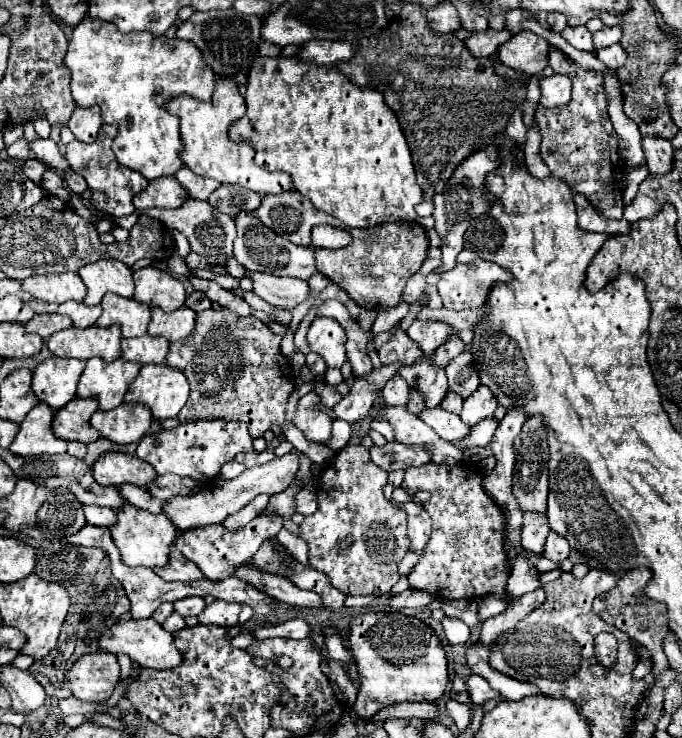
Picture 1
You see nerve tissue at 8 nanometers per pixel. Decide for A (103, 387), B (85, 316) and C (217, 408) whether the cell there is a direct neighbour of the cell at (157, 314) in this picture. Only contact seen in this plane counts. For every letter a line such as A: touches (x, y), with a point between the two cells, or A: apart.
A: apart
B: apart
C: touches (189, 333)

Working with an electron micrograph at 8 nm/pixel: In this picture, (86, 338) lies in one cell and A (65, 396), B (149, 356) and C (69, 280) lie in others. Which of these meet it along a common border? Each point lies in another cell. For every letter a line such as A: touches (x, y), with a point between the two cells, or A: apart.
A: touches (68, 357)
B: touches (120, 347)
C: apart

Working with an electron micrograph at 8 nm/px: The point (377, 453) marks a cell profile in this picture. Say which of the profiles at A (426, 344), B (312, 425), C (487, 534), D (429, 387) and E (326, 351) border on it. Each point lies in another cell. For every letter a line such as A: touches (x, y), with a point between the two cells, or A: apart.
A: apart
B: apart
C: touches (418, 466)
D: apart
E: apart

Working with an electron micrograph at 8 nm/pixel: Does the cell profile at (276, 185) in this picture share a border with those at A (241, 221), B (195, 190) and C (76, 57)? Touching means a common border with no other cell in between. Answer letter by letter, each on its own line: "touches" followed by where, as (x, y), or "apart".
A: apart
B: touches (201, 175)
C: touches (178, 116)

